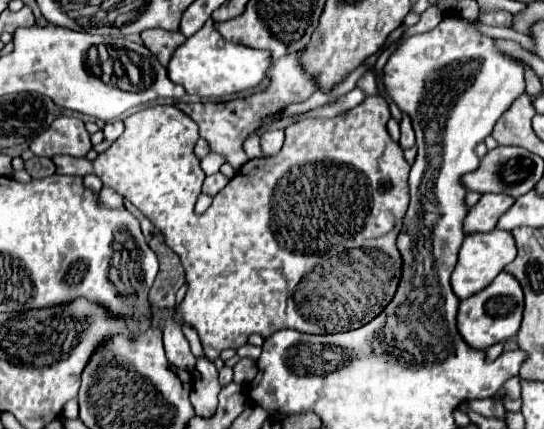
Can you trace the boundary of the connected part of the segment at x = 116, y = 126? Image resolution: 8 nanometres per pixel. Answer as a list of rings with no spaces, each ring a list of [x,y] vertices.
[[[108,121],[106,123],[106,127],[104,127],[104,141],[100,143],[100,145],[96,145],[94,149],[96,149],[97,153],[102,153],[102,151],[106,151],[120,135],[122,135],[122,131],[124,131],[124,125],[122,125],[122,121]]]

